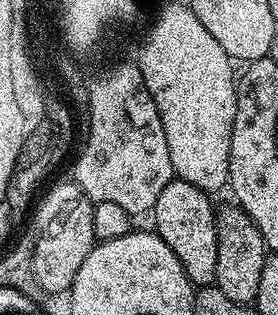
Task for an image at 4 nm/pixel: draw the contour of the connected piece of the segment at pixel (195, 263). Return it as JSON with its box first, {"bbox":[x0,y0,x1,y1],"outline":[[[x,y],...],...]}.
{"bbox":[151,178,219,286],"outline":[[[176,178],[169,180],[167,186],[155,198],[151,213],[152,227],[159,238],[171,246],[171,251],[179,258],[187,278],[195,286],[209,286],[217,279],[219,246],[217,245],[217,212],[211,201],[210,193],[191,186]]]}

